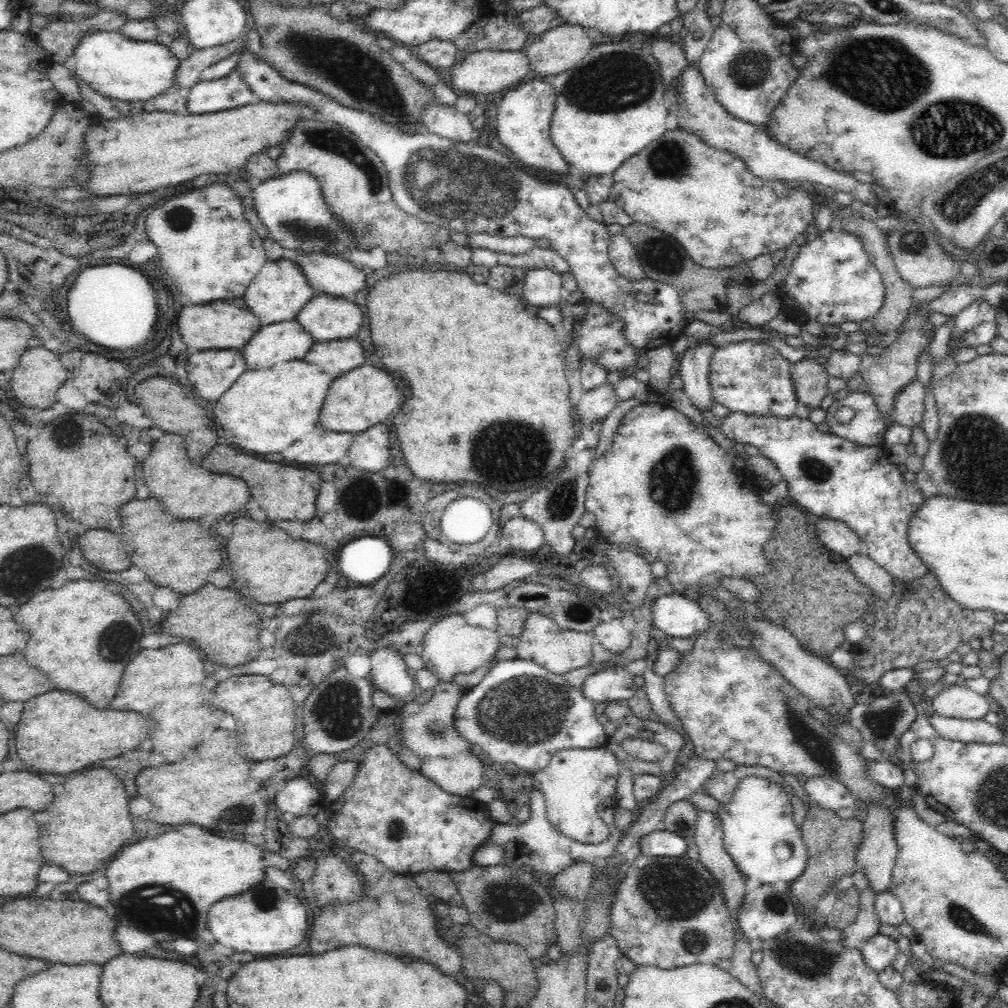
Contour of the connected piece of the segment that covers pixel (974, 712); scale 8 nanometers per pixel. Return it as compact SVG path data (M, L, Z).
M952 684L932 698L934 712L950 718L982 719L989 711L990 701L985 695L964 685Z

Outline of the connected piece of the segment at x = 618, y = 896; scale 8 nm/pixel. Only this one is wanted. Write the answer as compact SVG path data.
M686 854L679 857L671 856L644 856L638 855L632 864L629 864L624 873L624 878L618 883L616 892L614 892L614 900L610 906L610 935L615 939L621 955L626 956L633 961L637 966L656 966L657 968L664 968L665 970L672 968L680 968L692 964L710 964L716 966L717 959L730 959L736 950L736 928L734 922L731 921L729 910L715 879L715 876L698 860L691 859Z

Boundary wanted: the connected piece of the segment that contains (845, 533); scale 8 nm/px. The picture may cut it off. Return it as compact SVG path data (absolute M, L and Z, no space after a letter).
M817 518L815 522L819 541L831 551L844 557L863 551L861 538L843 521L832 518Z

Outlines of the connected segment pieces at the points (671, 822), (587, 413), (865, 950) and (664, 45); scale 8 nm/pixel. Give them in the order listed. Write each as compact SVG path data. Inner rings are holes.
M688 799L677 800L664 812L664 830L691 839L696 832L696 806Z
M610 383L602 384L592 390L585 391L575 406L581 422L591 424L604 420L609 412L618 404L619 398Z
M880 933L868 938L861 945L861 954L865 964L868 964L876 973L891 967L898 952L899 946L895 940Z
M672 37L658 38L658 42L654 42L654 44L649 42L647 48L658 60L660 72L667 88L676 84L676 80L680 78L680 72L688 66L685 52L678 40ZM668 40L672 40L672 42L668 42ZM674 40L676 40L676 44L674 44Z

